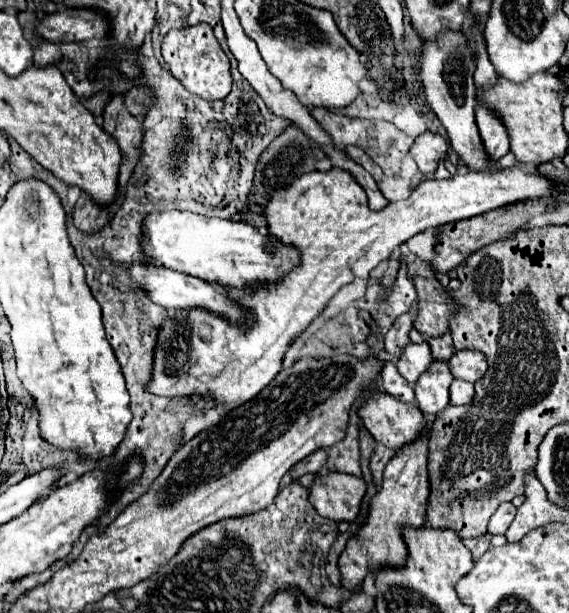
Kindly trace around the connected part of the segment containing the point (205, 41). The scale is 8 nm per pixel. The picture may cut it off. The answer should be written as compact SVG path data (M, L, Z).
M195 24L189 28L171 30L161 44L163 60L169 72L193 94L205 100L221 100L231 92L231 72L229 72L229 58L223 52L221 44L213 36L213 28L209 24Z

